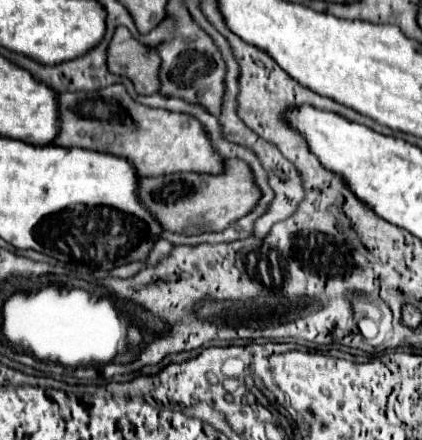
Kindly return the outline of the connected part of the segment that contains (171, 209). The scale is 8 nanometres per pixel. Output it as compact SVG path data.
M228 159L226 171L220 175L172 173L162 177L140 179L138 195L166 231L176 231L184 235L224 231L230 223L250 213L262 197L258 185L254 183L254 173L250 165L242 159Z

